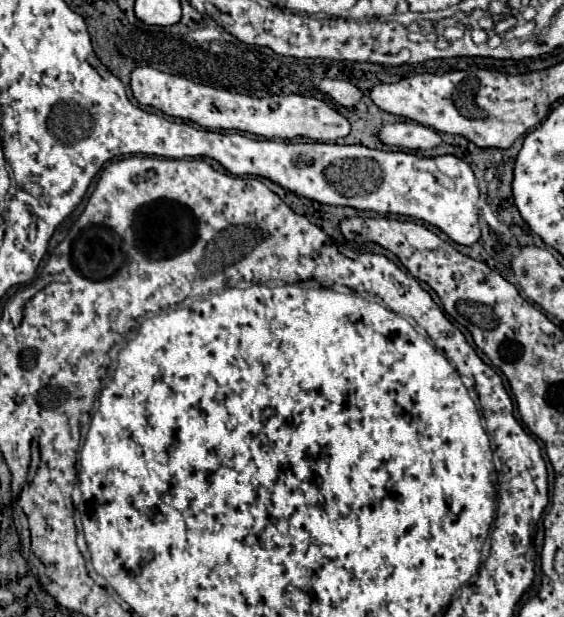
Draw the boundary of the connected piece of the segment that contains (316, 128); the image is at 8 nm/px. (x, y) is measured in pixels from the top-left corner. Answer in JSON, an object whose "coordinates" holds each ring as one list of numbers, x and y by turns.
{"coordinates":[[135,67,131,73,131,91,141,105,159,109,169,117,193,121,211,131,245,131,265,139,293,141,307,137,311,141,337,141,349,135,349,121,323,99,305,95,271,95,271,97,247,97,229,93,225,89,213,89,199,85,183,77,175,77,153,67]]}

